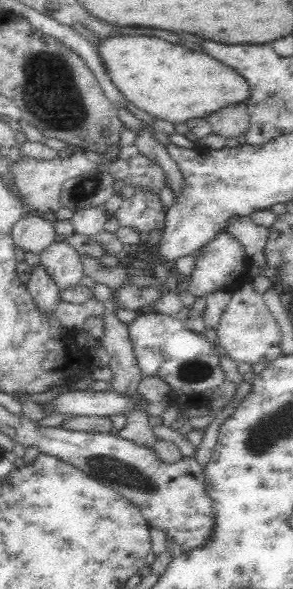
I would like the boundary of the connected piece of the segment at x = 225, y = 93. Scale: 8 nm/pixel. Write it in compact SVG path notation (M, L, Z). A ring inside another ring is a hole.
M153 36L103 38L98 55L123 98L173 124L203 118L221 108L246 104L254 94L250 82L231 65L225 66L205 52Z

